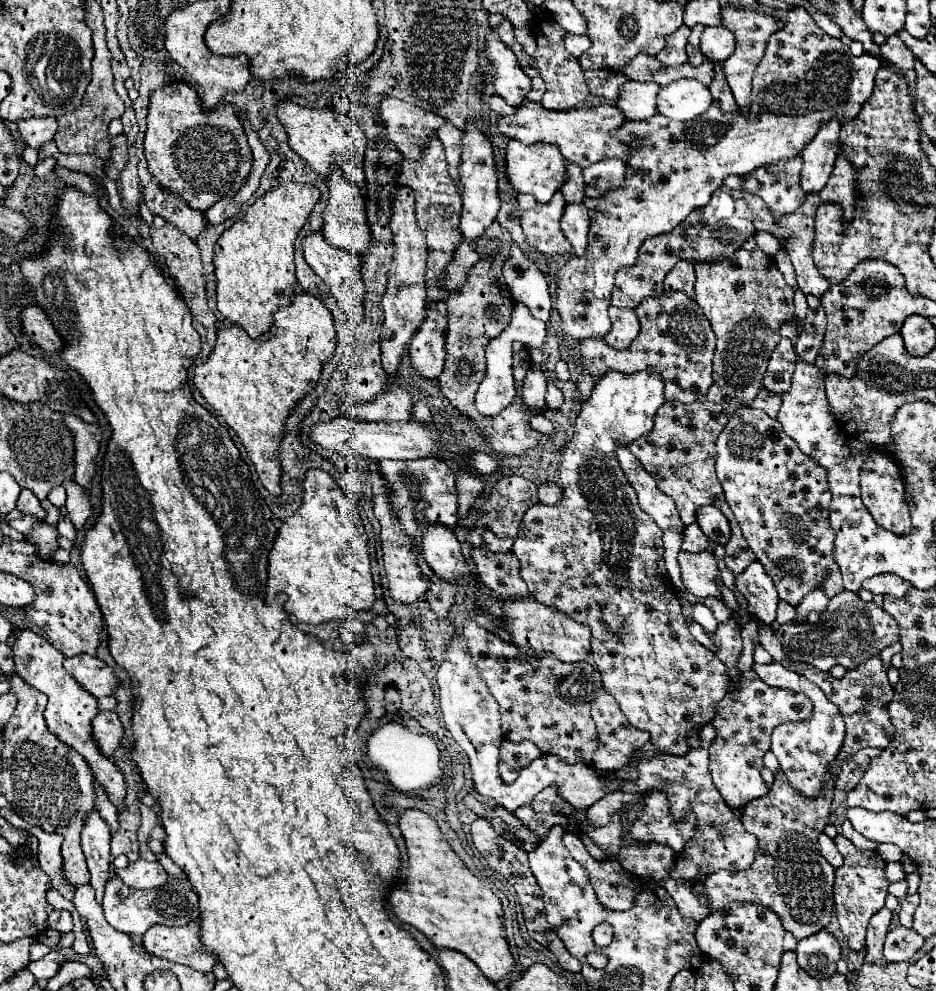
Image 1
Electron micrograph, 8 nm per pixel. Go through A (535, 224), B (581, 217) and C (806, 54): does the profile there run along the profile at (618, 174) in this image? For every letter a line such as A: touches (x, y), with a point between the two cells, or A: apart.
A: apart
B: apart
C: touches (625, 183)

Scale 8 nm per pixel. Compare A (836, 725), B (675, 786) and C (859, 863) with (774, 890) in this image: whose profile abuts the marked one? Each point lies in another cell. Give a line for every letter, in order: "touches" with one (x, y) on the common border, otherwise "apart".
A: touches (800, 792)
B: touches (754, 854)
C: touches (832, 889)

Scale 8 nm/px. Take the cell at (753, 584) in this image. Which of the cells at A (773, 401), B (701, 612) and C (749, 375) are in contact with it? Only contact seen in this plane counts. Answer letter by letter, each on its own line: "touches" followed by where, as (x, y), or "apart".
A: apart
B: apart
C: touches (745, 567)

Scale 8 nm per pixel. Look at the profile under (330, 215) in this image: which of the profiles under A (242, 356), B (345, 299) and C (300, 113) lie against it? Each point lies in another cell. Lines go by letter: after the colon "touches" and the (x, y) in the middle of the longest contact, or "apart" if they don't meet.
A: apart
B: touches (336, 246)
C: touches (344, 174)

